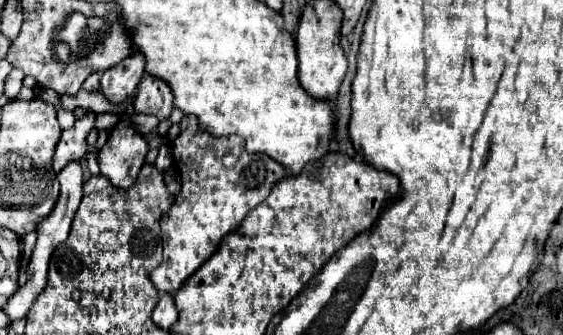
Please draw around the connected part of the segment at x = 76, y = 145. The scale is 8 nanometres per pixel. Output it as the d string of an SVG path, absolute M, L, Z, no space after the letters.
M91 109L85 111L83 117L77 117L75 125L71 129L63 129L61 139L55 147L55 155L53 155L53 169L55 173L59 173L65 163L69 161L79 161L81 157L85 157L87 153L87 133L93 129L95 125L95 113Z

